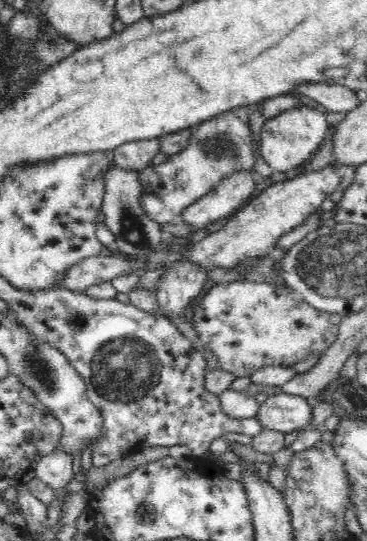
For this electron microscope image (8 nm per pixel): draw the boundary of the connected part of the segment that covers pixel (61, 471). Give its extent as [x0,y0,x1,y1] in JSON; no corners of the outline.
[35,447,73,491]

